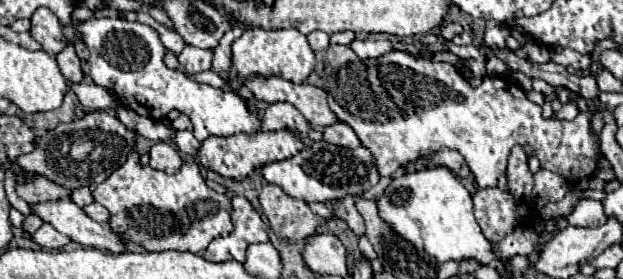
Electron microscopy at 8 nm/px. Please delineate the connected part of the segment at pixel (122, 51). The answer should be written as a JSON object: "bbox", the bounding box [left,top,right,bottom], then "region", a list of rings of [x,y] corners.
{"bbox":[79,19,259,141],"region":[[[89,19],[79,27],[81,39],[89,47],[89,75],[95,85],[101,85],[117,95],[123,105],[149,119],[165,119],[171,109],[185,113],[193,127],[195,137],[205,141],[211,135],[231,137],[237,133],[257,133],[259,119],[245,107],[245,101],[229,91],[215,89],[205,83],[189,79],[181,71],[171,71],[165,63],[165,47],[159,33],[143,23],[129,23],[125,19]]]}

